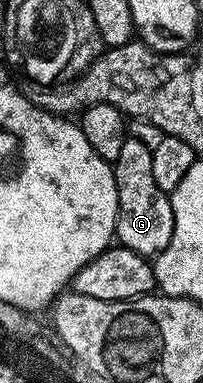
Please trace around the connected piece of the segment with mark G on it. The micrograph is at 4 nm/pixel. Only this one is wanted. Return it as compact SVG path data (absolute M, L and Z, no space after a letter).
M127 137L123 150L112 163L115 189L117 190L117 230L118 244L146 257L156 257L171 241L175 229L173 206L169 200L170 192L159 189L155 181L155 169L151 165L153 149L143 145L143 141Z

